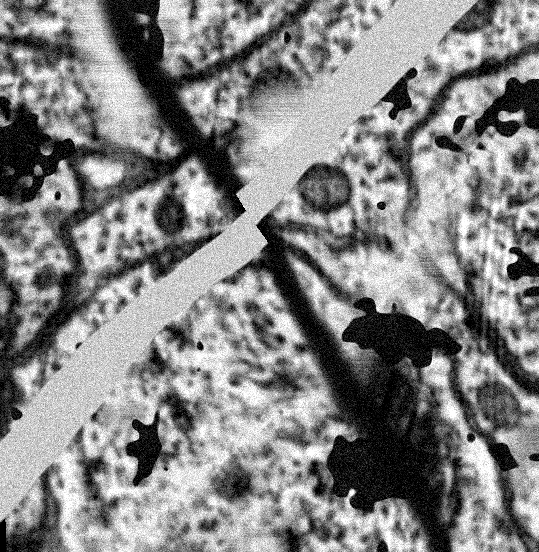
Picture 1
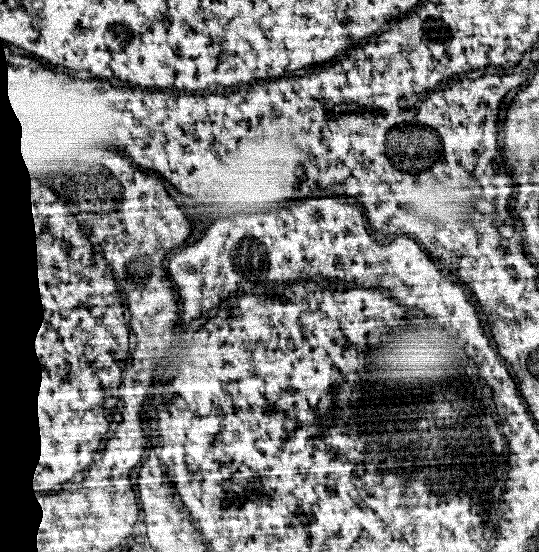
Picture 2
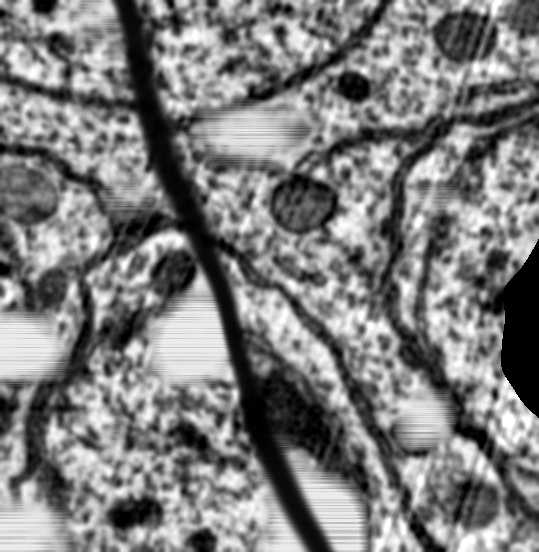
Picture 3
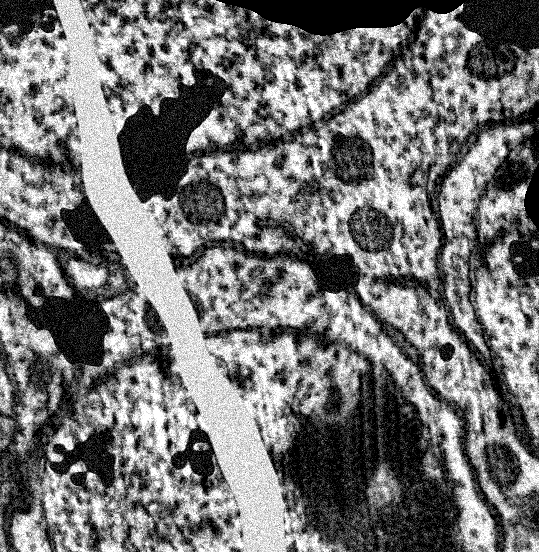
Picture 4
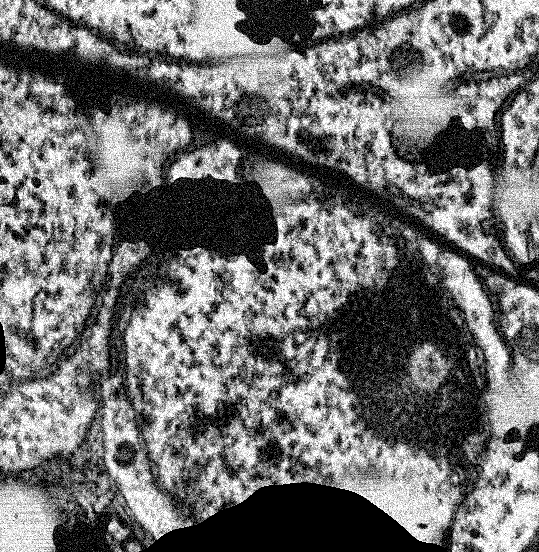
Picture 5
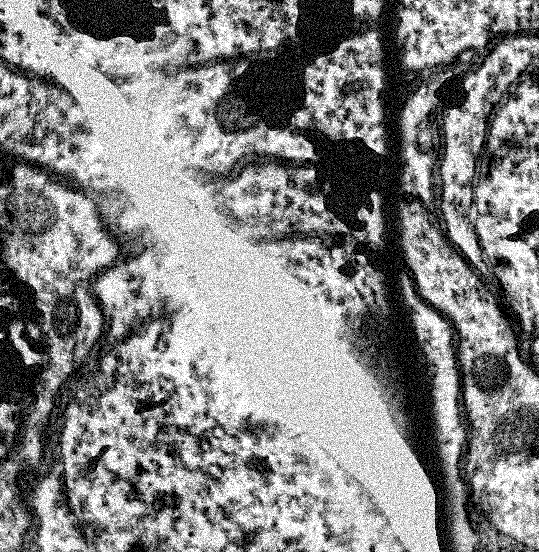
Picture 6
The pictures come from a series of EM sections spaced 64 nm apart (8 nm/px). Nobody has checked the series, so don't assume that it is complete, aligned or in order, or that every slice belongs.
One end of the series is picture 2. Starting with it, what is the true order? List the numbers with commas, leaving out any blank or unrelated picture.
2, 3, 5, 6, 4, 1

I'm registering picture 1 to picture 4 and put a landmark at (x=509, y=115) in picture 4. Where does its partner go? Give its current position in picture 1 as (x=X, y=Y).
(x=494, y=63)

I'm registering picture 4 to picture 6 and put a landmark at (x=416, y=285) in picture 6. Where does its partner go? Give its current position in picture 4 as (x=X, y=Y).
(x=426, y=375)

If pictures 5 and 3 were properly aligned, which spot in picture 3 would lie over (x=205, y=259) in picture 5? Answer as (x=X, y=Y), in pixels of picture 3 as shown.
(x=117, y=357)

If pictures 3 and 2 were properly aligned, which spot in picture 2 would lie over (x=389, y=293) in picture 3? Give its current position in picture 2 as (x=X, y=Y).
(x=511, y=227)

